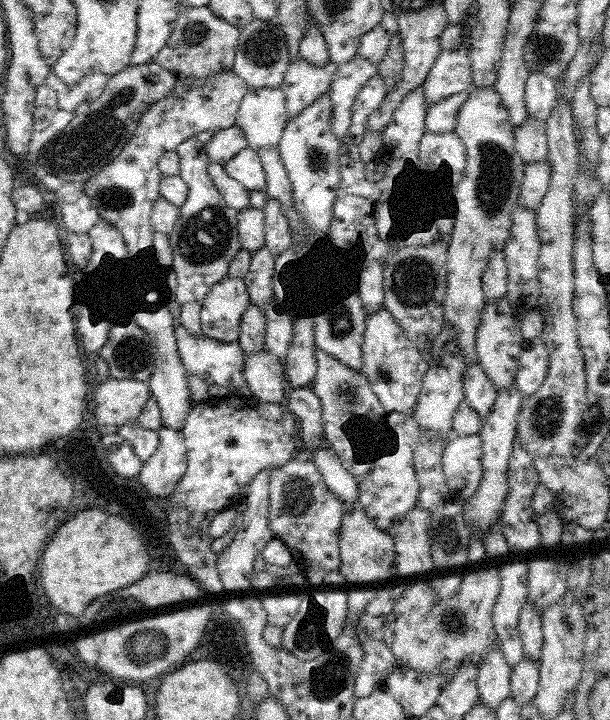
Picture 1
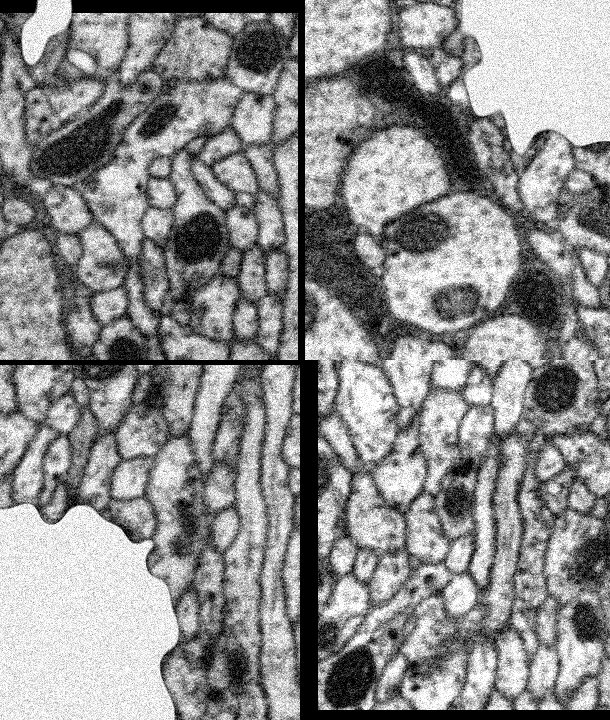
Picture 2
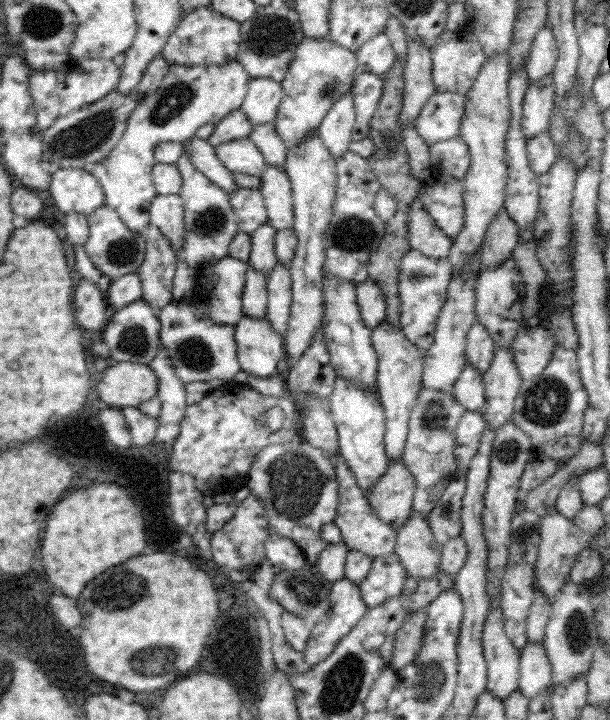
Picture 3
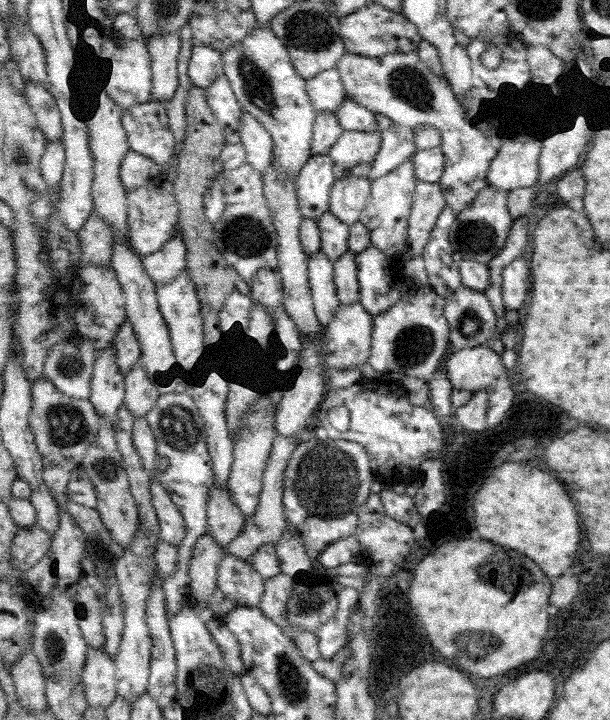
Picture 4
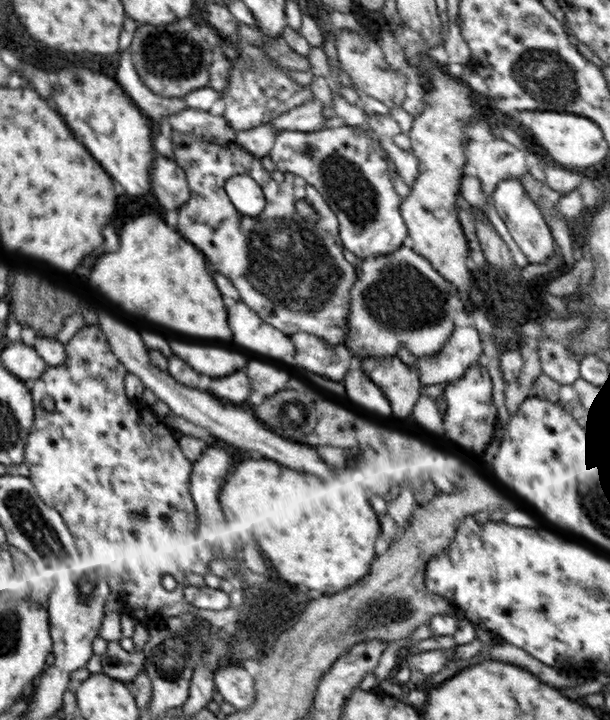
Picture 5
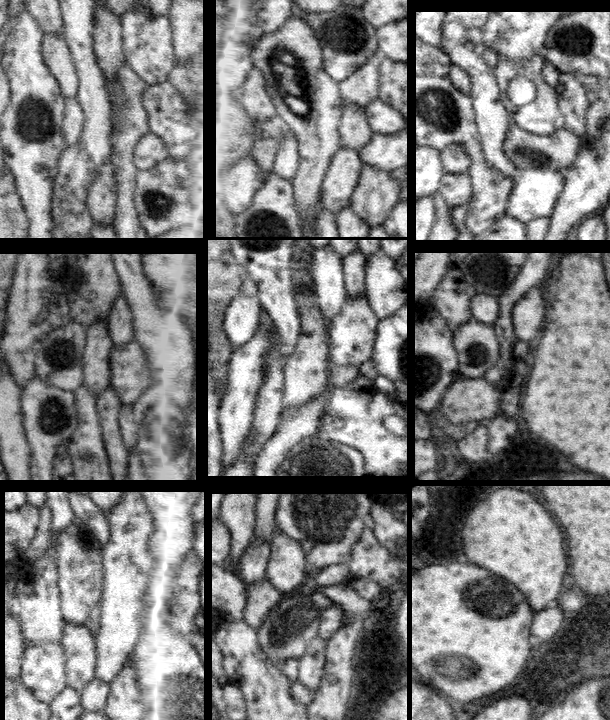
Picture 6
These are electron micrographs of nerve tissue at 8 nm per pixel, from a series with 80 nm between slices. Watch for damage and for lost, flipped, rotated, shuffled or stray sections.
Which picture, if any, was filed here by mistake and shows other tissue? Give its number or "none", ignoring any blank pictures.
5

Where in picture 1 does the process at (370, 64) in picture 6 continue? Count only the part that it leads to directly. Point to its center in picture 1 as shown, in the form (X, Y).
(262, 116)

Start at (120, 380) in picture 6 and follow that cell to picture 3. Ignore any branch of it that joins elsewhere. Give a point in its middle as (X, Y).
(469, 391)

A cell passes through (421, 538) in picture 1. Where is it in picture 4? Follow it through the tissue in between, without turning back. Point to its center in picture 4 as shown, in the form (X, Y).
(206, 553)

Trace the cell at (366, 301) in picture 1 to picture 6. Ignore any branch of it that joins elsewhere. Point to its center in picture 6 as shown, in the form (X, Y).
(241, 317)

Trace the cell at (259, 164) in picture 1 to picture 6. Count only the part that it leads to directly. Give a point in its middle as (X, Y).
(384, 152)

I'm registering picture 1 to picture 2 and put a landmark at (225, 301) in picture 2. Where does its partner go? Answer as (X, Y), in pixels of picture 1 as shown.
(235, 298)

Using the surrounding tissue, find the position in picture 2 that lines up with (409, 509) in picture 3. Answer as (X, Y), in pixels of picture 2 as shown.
(421, 498)

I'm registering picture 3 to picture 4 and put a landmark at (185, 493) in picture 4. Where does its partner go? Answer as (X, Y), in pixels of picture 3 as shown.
(434, 483)

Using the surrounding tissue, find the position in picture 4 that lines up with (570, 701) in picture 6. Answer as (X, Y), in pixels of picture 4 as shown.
(592, 667)

